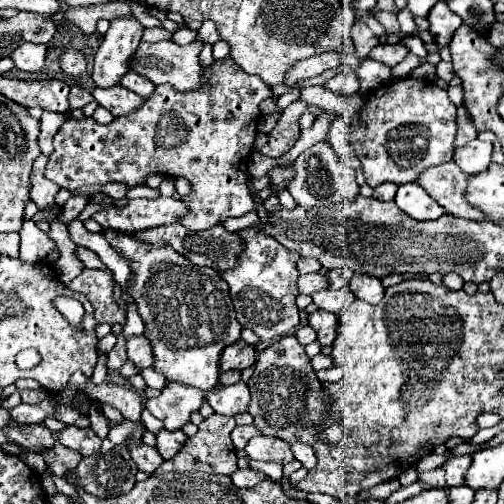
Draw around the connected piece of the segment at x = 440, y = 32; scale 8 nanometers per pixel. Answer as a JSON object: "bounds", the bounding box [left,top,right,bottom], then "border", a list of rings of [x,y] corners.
{"bounds":[428,1,462,45],"border":[[[444,1],[434,5],[434,9],[428,15],[428,21],[430,21],[430,33],[434,35],[438,45],[446,45],[452,39],[454,31],[462,25],[462,19],[458,15],[454,15],[446,7]]]}

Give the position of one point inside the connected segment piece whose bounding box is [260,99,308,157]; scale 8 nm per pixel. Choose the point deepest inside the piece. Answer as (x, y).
(282, 138)

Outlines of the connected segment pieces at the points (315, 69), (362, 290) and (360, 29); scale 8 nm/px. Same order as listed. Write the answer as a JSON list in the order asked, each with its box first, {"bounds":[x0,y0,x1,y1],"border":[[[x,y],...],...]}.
[{"bounds":[286,51,342,85],"border":[[[326,51],[326,53],[320,53],[320,55],[314,55],[314,57],[308,57],[304,61],[298,61],[290,73],[286,75],[286,85],[294,85],[296,81],[302,81],[302,79],[310,79],[310,77],[316,77],[328,69],[334,69],[342,63],[342,55],[338,51]]]},{"bounds":[350,275,384,305],"border":[[[370,275],[352,277],[350,289],[352,289],[352,293],[354,293],[358,299],[362,299],[362,301],[366,301],[366,303],[370,303],[370,305],[380,303],[380,299],[384,297],[384,287],[382,287],[380,279],[370,277]]]},{"bounds":[352,21,380,59],"border":[[[356,21],[354,23],[354,29],[352,29],[352,39],[354,39],[354,47],[356,47],[356,55],[360,59],[368,57],[368,53],[380,43],[378,41],[378,35],[374,35],[366,23],[362,21]]]}]

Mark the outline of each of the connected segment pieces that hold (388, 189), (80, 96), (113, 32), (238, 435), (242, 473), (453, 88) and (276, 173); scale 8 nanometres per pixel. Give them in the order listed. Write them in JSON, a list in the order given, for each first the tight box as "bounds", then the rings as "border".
[{"bounds":[374,183,398,201],"border":[[[382,183],[374,189],[374,199],[382,199],[382,201],[394,201],[394,195],[396,195],[396,189],[398,185],[394,183]]]},{"bounds":[70,85,94,109],"border":[[[74,85],[74,87],[70,89],[70,107],[72,107],[72,109],[82,109],[82,107],[88,105],[92,99],[94,99],[94,97],[90,95],[90,91],[84,89],[84,87],[80,87],[80,85]]]},{"bounds":[92,17,142,87],"border":[[[132,17],[114,19],[102,45],[94,57],[92,79],[98,87],[114,87],[120,85],[122,77],[130,71],[130,59],[138,49],[142,25]]]},{"bounds":[232,425,260,449],"border":[[[254,425],[236,427],[236,429],[232,431],[234,447],[236,447],[236,449],[244,449],[244,447],[246,447],[246,443],[248,443],[252,437],[256,437],[256,435],[260,435],[260,431],[258,431],[258,427],[254,427]]]},{"bounds":[230,469,266,489],"border":[[[238,469],[230,479],[234,481],[234,485],[236,487],[242,487],[242,489],[246,489],[246,487],[254,487],[256,483],[262,481],[266,476],[258,471],[254,471],[254,469]]]},{"bounds":[448,75,462,107],"border":[[[454,75],[454,77],[452,77],[450,87],[448,87],[448,95],[450,95],[450,101],[452,101],[456,107],[462,103],[462,85],[460,85],[458,75]]]},{"bounds":[268,167,294,193],"border":[[[274,167],[268,171],[270,179],[272,179],[272,187],[274,187],[274,193],[278,193],[280,189],[284,189],[288,185],[288,181],[294,177],[294,169],[292,167]]]}]

